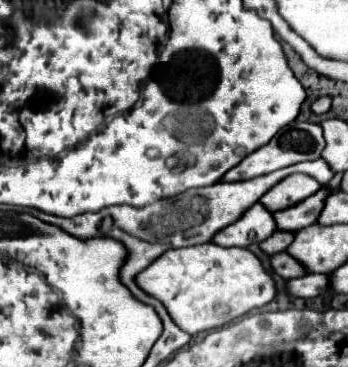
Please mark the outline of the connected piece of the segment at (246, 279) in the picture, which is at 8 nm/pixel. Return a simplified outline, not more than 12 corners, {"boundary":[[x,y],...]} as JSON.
{"boundary":[[247,248],[167,250],[135,282],[187,334],[275,298]]}

